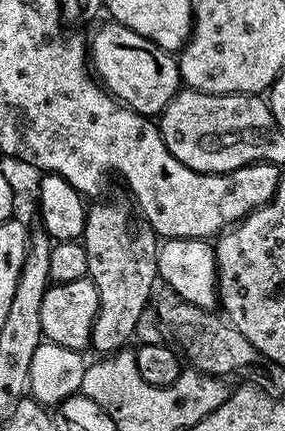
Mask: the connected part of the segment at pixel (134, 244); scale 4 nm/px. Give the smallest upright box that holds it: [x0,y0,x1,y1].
[82,201,158,355]

